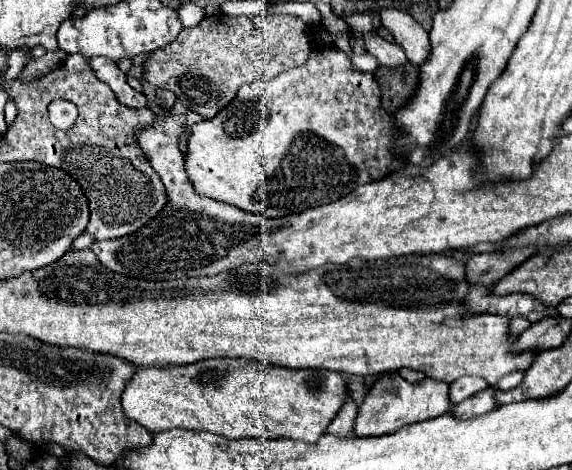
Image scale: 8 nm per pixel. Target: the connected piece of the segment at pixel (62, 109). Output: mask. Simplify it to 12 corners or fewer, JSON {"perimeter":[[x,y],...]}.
{"perimeter":[[67,100],[49,104],[49,118],[57,128],[69,130],[73,104]]}

